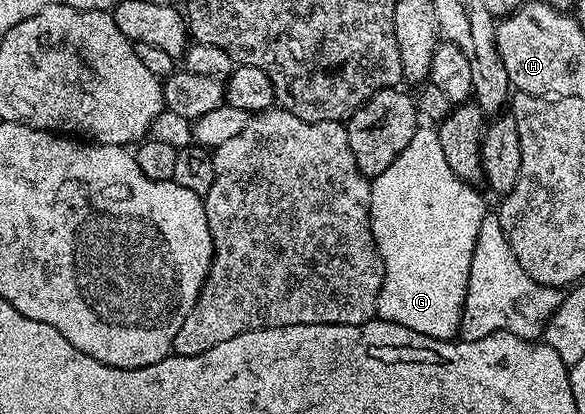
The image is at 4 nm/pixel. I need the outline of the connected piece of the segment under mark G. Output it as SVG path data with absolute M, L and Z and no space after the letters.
M408 187L408 191L420 191L420 195L416 195L416 199L412 199L412 195L404 195L404 199L370 199L372 236L384 266L378 315L406 329L414 329L414 333L452 341L460 330L470 281L470 261L486 214L483 194L477 190L472 195L464 195L464 191L444 195L440 187L432 187L428 195L424 195L424 187Z

